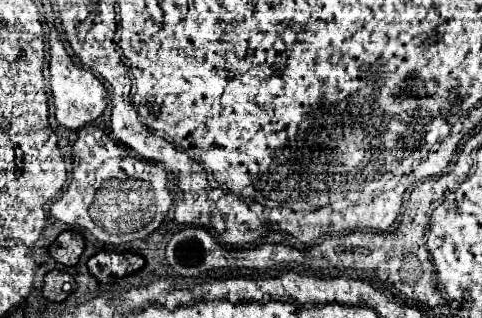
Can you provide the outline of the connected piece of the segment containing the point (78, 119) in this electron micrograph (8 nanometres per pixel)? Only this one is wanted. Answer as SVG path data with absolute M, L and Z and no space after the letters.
M47 16L47 26L49 26L49 72L51 72L51 94L55 104L55 118L61 126L69 130L77 130L103 114L103 110L107 108L107 90L93 72L75 66L75 62L67 56L67 50L59 38L59 32L51 16Z

